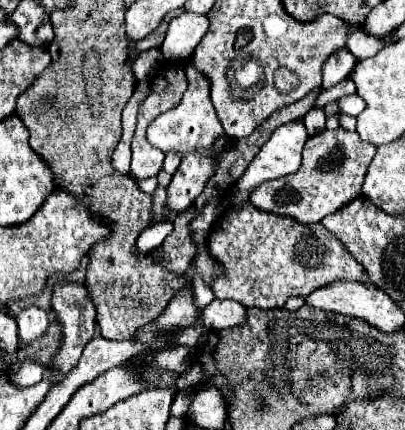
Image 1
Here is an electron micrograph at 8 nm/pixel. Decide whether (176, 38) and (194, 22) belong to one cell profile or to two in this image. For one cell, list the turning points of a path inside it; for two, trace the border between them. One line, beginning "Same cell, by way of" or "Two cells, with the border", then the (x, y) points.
Same cell, by way of (184, 29)

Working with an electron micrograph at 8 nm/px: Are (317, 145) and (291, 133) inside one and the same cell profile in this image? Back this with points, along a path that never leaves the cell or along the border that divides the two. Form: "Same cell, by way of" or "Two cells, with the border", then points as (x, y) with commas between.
Two cells, with the border (249, 200), (249, 193), (257, 185), (271, 179), (285, 177), (285, 175), (292, 175), (299, 170), (302, 161), (303, 145), (307, 142), (308, 137)

